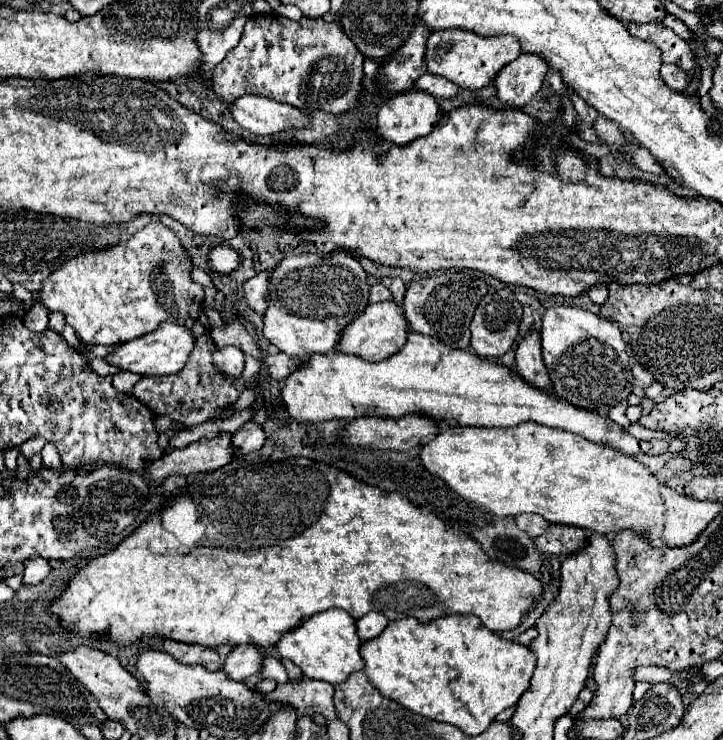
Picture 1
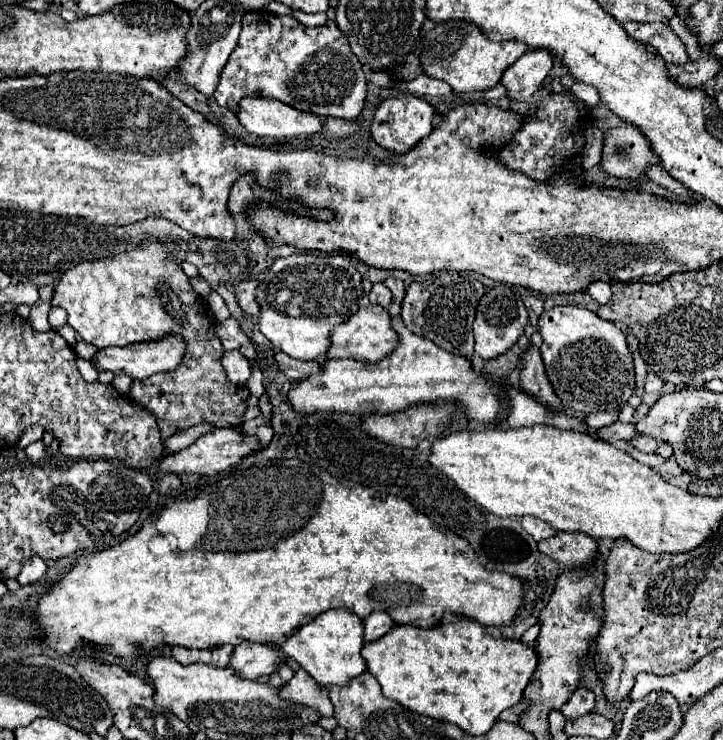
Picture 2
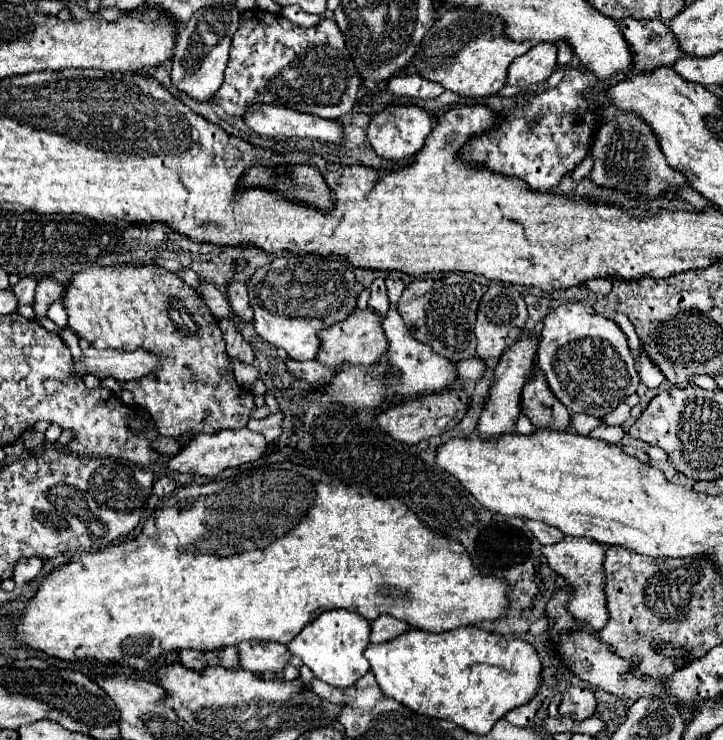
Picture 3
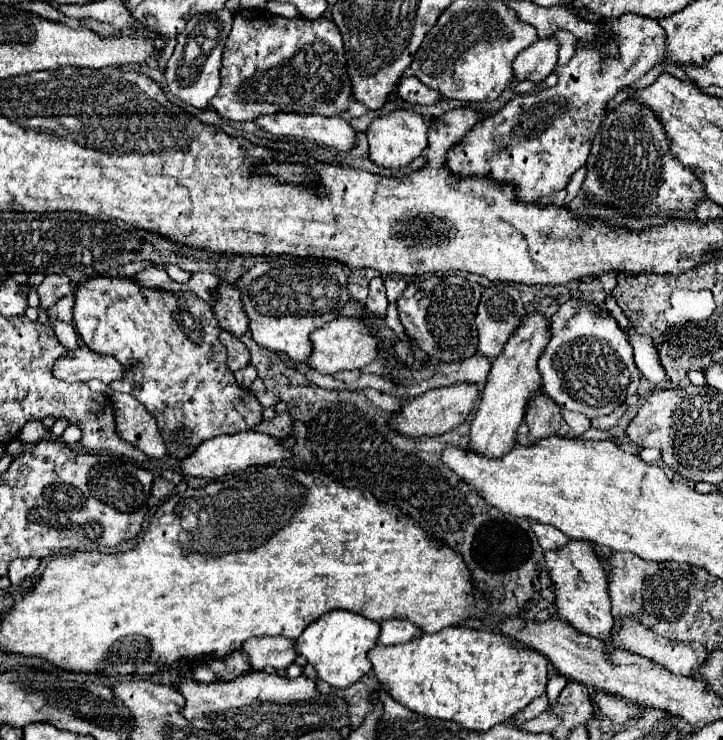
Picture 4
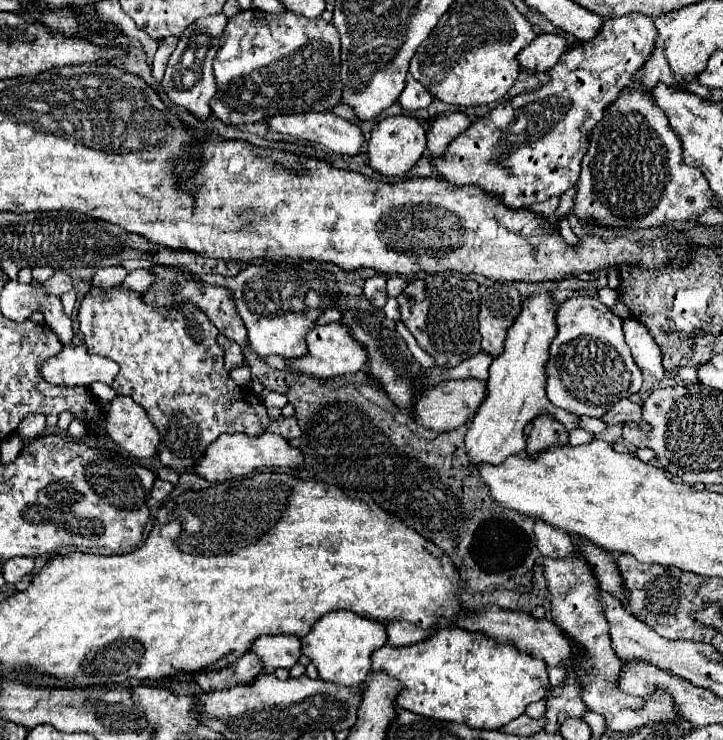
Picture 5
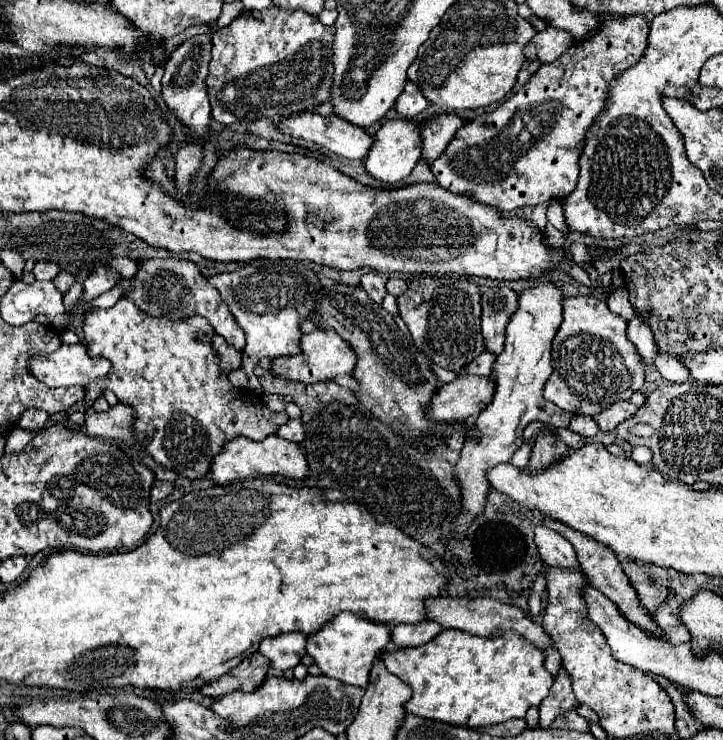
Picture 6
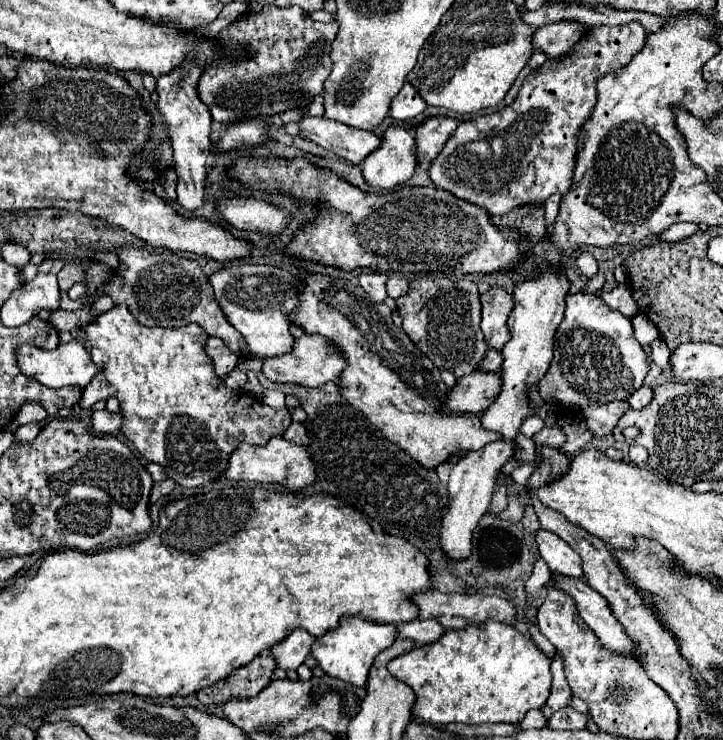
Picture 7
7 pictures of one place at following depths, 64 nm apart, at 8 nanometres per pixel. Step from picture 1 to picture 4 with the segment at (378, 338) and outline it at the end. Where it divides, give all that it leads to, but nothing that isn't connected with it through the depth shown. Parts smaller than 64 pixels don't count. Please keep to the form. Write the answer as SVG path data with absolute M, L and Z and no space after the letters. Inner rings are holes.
M336 318L322 328L310 334L312 340L312 356L306 360L308 368L318 370L320 374L336 374L342 370L360 370L376 358L376 340L360 324L358 318Z

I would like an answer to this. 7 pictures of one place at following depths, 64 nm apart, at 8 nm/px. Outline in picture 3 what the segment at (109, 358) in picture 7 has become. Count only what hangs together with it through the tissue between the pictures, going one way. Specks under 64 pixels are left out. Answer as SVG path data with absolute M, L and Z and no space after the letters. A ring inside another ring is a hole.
M120 264L116 268L102 268L102 266L94 266L94 268L88 268L80 274L74 276L74 280L68 284L66 288L66 294L62 298L64 306L66 306L66 312L68 312L68 326L84 340L90 342L90 346L94 346L96 350L106 350L106 348L116 348L116 350L124 350L124 352L130 352L130 350L136 350L136 348L144 348L152 354L158 354L162 358L158 358L158 366L154 370L150 370L148 374L144 374L142 378L138 380L132 380L132 382L124 382L124 384L118 384L114 382L114 392L118 390L128 390L132 396L134 396L134 402L138 406L142 406L154 420L158 432L162 436L168 436L168 438L174 438L180 442L180 446L184 448L190 440L194 440L198 434L216 434L220 430L238 430L238 428L244 428L250 420L250 412L256 408L254 404L254 396L250 390L242 392L242 388L236 384L234 380L234 372L232 372L232 364L226 356L226 348L224 348L224 340L222 340L222 332L220 332L220 326L218 326L218 320L212 316L210 308L204 304L204 300L190 288L186 286L174 272L166 272L166 270L160 270L156 266L144 266L144 268L136 268L132 264Z

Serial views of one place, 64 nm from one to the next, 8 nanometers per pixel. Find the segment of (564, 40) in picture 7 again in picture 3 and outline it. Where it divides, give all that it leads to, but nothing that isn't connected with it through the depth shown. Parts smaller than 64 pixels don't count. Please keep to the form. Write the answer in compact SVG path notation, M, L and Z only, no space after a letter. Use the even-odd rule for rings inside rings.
M538 42L526 54L518 56L508 68L510 86L528 86L544 82L556 68L556 44Z

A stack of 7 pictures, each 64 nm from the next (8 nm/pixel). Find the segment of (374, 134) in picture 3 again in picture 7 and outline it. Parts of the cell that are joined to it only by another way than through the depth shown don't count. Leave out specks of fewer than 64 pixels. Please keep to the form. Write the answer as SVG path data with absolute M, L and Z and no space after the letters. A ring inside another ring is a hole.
M390 126L382 144L362 162L366 184L378 190L392 190L412 178L416 168L414 136L404 126Z

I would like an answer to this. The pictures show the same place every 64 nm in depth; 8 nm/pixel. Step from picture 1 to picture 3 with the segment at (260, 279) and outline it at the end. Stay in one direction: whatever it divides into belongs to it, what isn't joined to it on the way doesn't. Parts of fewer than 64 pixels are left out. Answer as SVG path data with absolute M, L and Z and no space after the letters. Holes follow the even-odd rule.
M232 282L228 286L228 302L232 316L238 316L242 322L252 320L252 308L248 308L248 288L244 282Z

